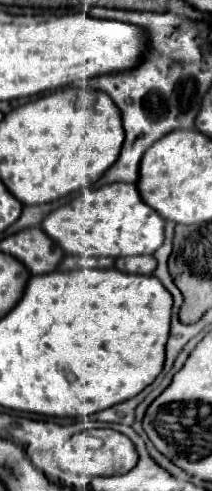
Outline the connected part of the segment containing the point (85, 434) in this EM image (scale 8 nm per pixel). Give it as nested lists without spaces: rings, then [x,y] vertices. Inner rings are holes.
[[[87,429],[73,437],[69,437],[63,445],[59,445],[53,453],[53,461],[57,467],[69,473],[81,473],[81,475],[123,475],[137,463],[137,453],[133,443],[113,431],[113,429]]]

